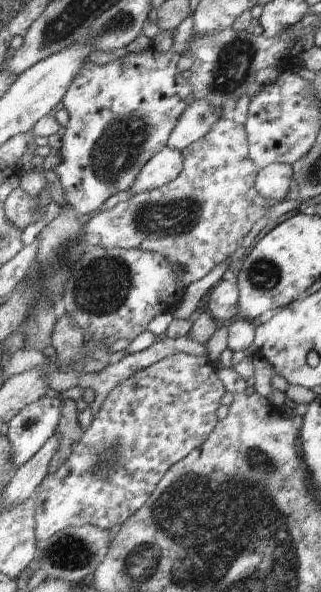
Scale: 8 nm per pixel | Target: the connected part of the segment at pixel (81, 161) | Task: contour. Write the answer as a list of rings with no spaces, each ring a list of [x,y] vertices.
[[[153,46],[138,54],[127,53],[122,58],[107,64],[86,62],[82,70],[72,78],[61,102],[68,113],[68,123],[60,138],[58,166],[52,170],[61,185],[64,200],[68,206],[81,215],[94,214],[103,208],[112,194],[123,193],[132,186],[138,170],[152,157],[165,148],[166,140],[178,118],[194,102],[189,83],[176,68],[181,54],[174,50],[159,52]]]

